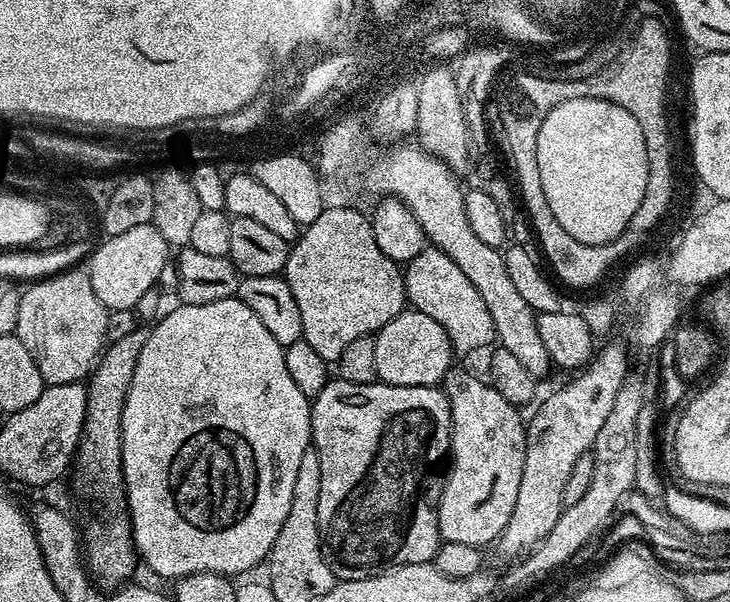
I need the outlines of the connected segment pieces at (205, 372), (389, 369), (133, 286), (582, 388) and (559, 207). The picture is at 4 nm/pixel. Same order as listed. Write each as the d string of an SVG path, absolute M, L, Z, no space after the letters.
M235 298L231 300L219 300L218 302L210 302L209 304L185 304L181 303L180 308L176 308L173 312L165 311L151 325L148 337L146 338L146 346L142 346L142 354L138 354L136 365L134 366L134 378L130 382L130 390L128 397L124 400L124 410L122 412L122 422L120 423L120 437L122 438L122 471L124 474L123 495L128 495L128 505L126 511L129 520L132 521L132 540L136 544L136 551L139 559L148 563L148 568L156 576L165 576L169 582L175 582L182 576L199 576L201 574L211 574L214 576L227 576L229 578L237 578L243 572L248 572L251 568L256 568L265 563L268 559L268 552L274 546L274 538L278 538L278 530L282 530L282 522L286 522L286 514L290 514L290 498L294 498L294 478L298 474L298 466L302 462L302 454L306 454L310 450L310 441L312 438L312 405L310 397L302 394L302 390L298 390L298 386L294 386L294 378L290 378L290 372L286 370L286 358L284 357L284 349L281 344L274 342L274 338L270 334L270 330L266 330L266 326L262 326L262 322L258 322L258 317L254 315L254 310L250 310L250 306L246 306L240 300Z
M415 310L399 312L375 333L374 355L378 365L377 381L390 386L436 386L453 367L452 340L427 314Z
M152 223L134 226L134 230L107 237L103 242L105 244L95 245L87 261L89 264L86 264L90 286L94 286L94 294L98 294L98 302L102 302L105 308L135 309L138 298L142 298L146 290L157 287L162 266L166 266L170 260L170 245L164 241L162 234L158 234Z
M612 340L604 349L595 353L594 359L583 370L577 371L573 380L568 380L557 392L552 392L544 401L539 401L540 409L527 421L526 450L522 462L522 483L518 486L518 499L514 502L514 514L510 514L510 522L502 530L499 540L495 541L494 549L500 556L505 556L508 562L515 561L525 554L531 553L541 540L546 539L550 530L554 529L560 513L565 509L562 502L562 490L570 478L570 470L574 470L574 462L582 458L582 454L592 451L592 446L613 409L614 400L623 387L628 376L628 348L620 340Z
M573 98L554 106L540 121L540 170L545 192L559 224L570 238L587 244L608 244L629 231L631 218L650 182L648 154L638 121L622 106L598 98Z

